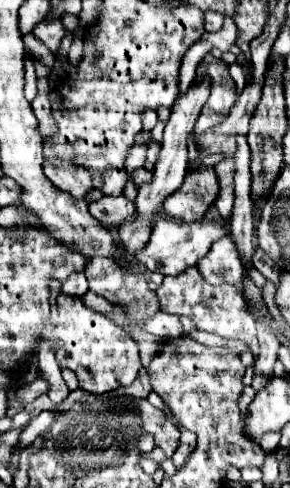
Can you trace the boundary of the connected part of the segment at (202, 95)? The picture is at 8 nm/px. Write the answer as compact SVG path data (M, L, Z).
M202 78L200 82L192 82L192 86L174 102L172 106L172 116L166 124L164 130L164 140L162 140L162 150L160 150L160 160L154 168L154 178L150 184L142 184L138 188L138 196L136 196L136 220L134 222L126 222L118 228L118 236L120 242L124 244L128 256L126 262L130 264L130 260L134 260L136 250L140 250L140 246L144 246L144 242L148 242L148 234L152 228L152 220L154 216L162 210L162 202L166 196L170 196L172 192L176 192L186 176L186 168L188 168L188 150L186 150L186 138L190 134L190 130L194 128L194 122L202 110L202 106L206 104L210 96L210 78Z

